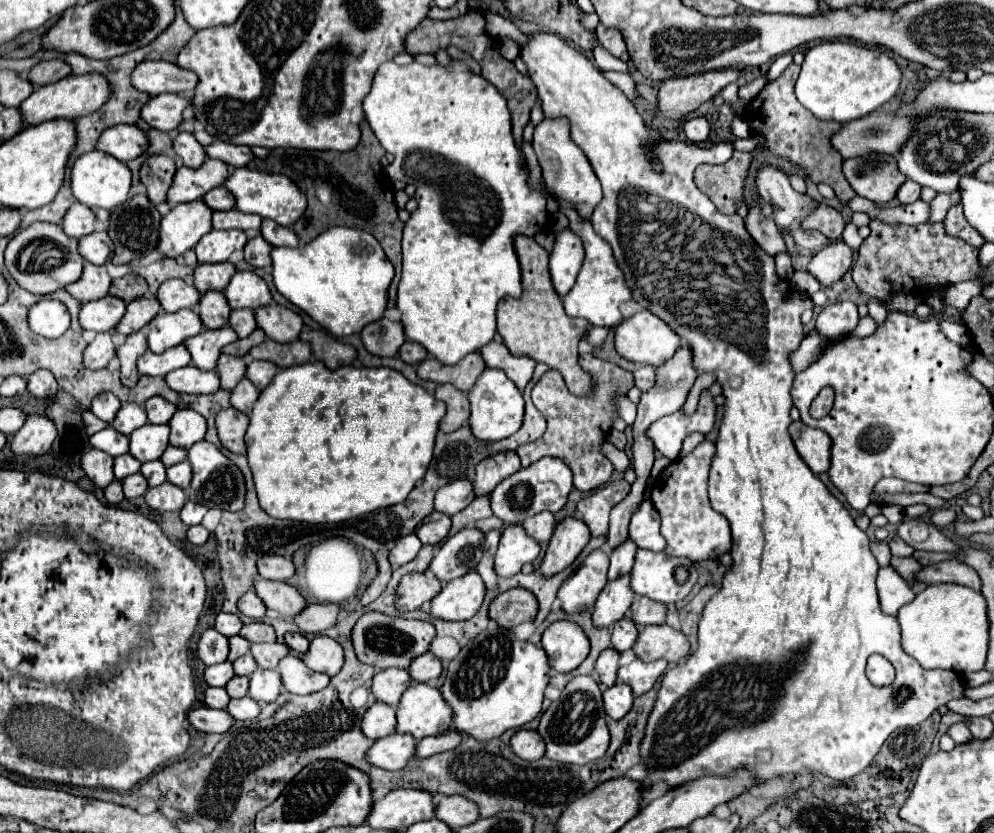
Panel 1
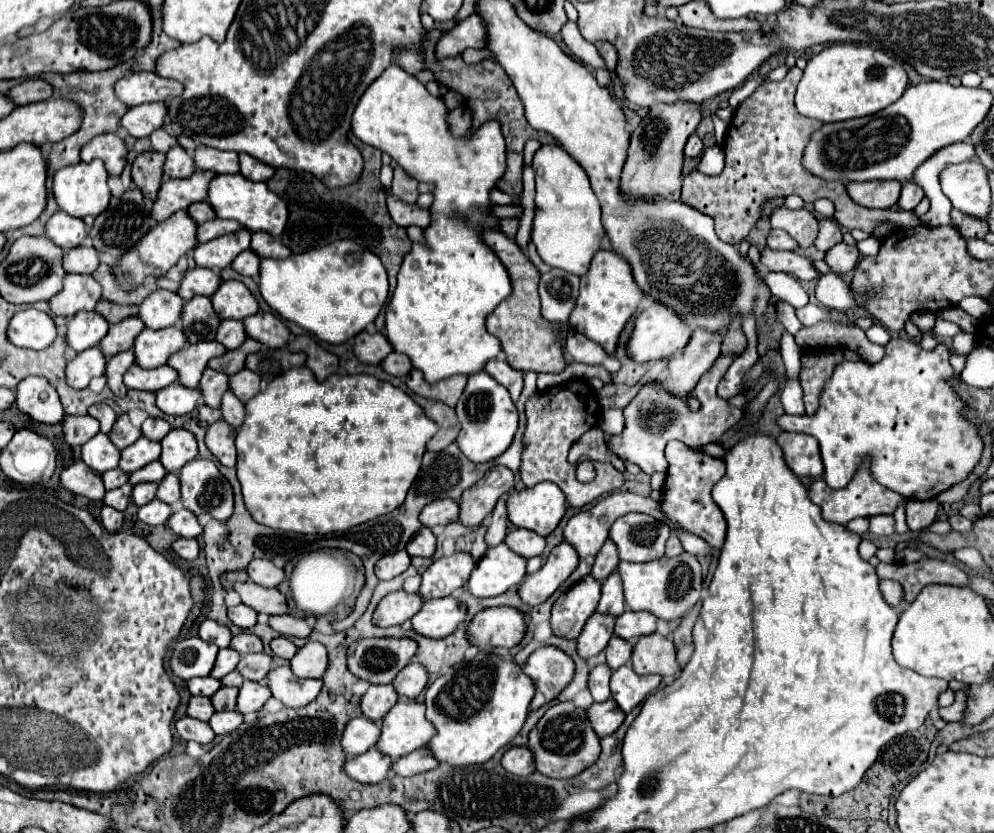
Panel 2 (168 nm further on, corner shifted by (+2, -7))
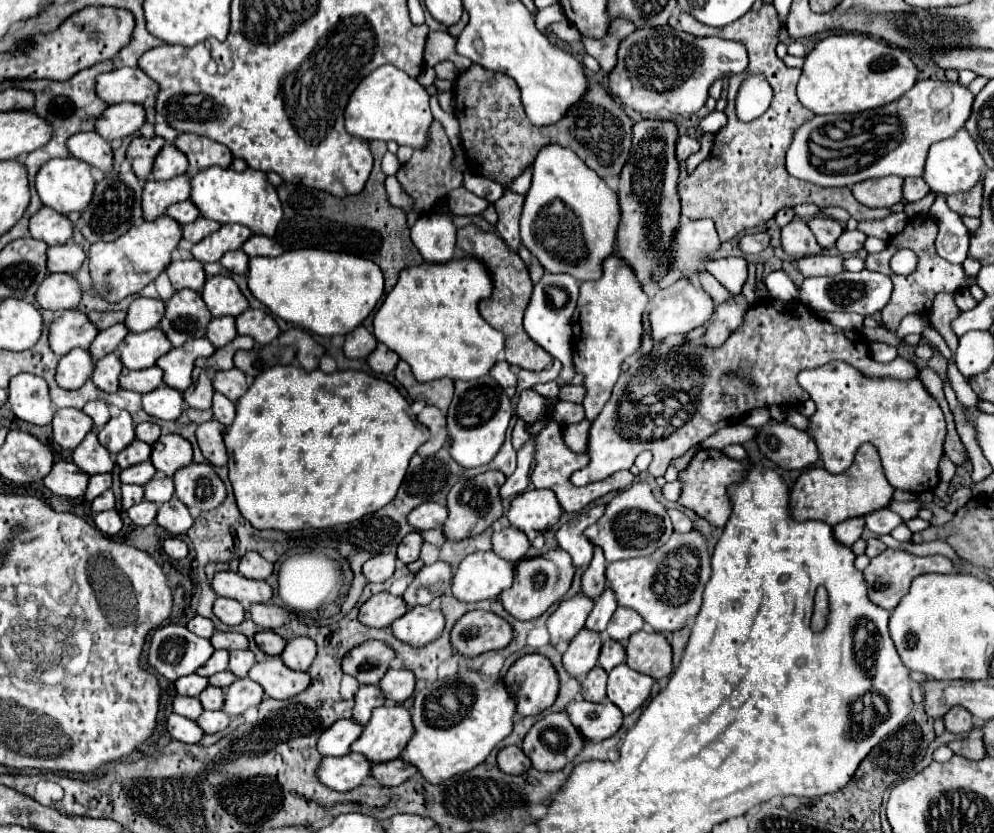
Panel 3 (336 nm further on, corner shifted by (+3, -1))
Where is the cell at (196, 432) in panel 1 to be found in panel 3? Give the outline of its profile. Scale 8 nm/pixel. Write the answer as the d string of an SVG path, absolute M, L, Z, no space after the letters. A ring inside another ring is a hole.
M161 435L153 443L151 463L157 471L165 475L173 475L177 469L189 465L193 461L193 447L181 435Z

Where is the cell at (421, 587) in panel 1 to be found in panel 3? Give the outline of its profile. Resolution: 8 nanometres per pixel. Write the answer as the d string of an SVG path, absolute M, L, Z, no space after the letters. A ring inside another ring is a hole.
M381 591L373 595L359 609L359 619L365 621L367 627L389 627L395 619L407 613L407 603L403 597L391 595L389 591Z

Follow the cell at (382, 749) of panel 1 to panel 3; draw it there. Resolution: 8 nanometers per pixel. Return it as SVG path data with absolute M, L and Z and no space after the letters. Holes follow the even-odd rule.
M349 753L343 757L323 757L317 777L323 785L335 791L351 791L371 777L371 761L361 753Z

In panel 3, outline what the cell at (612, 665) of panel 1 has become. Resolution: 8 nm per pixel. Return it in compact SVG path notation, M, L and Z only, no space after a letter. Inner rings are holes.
M595 665L587 679L581 683L581 695L583 699L587 701L593 701L593 703L603 703L607 699L605 695L605 689L607 689L607 671L599 665Z

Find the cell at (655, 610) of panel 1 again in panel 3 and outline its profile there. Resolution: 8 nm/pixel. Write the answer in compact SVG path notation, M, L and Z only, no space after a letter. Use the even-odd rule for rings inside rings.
M617 607L617 611L613 613L605 631L609 637L615 637L615 641L625 645L627 639L643 627L643 623L645 623L643 617L639 617L639 613L635 613L635 609Z

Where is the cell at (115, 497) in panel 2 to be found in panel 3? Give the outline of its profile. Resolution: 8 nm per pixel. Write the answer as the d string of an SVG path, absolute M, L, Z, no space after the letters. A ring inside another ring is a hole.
M109 489L109 491L101 493L99 497L95 497L93 503L91 503L91 509L93 509L93 513L101 513L101 511L107 511L107 509L115 509L115 495L113 495L113 491Z

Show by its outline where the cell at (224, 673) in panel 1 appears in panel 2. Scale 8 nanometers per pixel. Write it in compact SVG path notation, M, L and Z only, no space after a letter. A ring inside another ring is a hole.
M196 677L188 681L188 691L190 695L204 695L212 697L220 689L220 681L214 677Z

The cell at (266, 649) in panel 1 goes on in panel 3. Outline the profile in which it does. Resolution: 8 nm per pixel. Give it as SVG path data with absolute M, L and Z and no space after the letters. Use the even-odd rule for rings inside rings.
M233 651L229 659L229 671L233 671L237 677L247 677L249 669L255 665L255 655L253 651Z

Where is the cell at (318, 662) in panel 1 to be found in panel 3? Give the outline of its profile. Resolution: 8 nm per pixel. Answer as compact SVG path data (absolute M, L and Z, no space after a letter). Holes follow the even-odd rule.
M295 637L281 653L283 663L293 671L307 671L317 657L317 645L309 637Z

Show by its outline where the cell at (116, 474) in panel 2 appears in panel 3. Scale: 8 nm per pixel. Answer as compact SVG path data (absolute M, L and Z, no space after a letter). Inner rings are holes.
M99 473L99 475L93 475L93 477L89 479L85 499L93 501L97 495L101 495L101 493L107 491L107 489L111 489L111 485L113 485L113 475L111 475L111 473Z

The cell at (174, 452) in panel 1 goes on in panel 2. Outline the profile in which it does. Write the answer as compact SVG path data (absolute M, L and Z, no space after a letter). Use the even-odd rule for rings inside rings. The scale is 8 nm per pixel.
M152 461L152 463L148 463L146 467L142 467L140 471L134 471L134 473L130 473L130 485L136 485L136 483L148 483L148 481L152 481L152 483L158 483L158 481L162 481L162 477L166 475L166 471L164 471L164 467L160 465L160 461Z

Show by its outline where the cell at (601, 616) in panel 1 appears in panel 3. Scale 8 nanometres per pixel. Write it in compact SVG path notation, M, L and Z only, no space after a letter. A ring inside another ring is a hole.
M583 627L571 639L569 649L563 653L565 669L575 677L579 677L583 673L589 673L597 665L601 645L603 645L603 633Z

